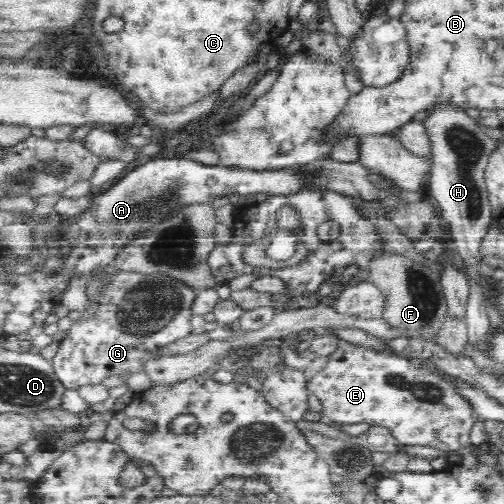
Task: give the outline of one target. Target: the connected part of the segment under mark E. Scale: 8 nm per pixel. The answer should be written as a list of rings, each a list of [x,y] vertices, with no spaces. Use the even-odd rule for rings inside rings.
[[[340,341],[339,349],[331,354],[325,367],[307,382],[307,392],[322,403],[324,415],[341,425],[370,424],[387,428],[398,444],[431,446],[442,452],[454,452],[472,445],[469,435],[479,420],[471,404],[461,398],[448,381],[420,369],[414,359],[384,355]]]

